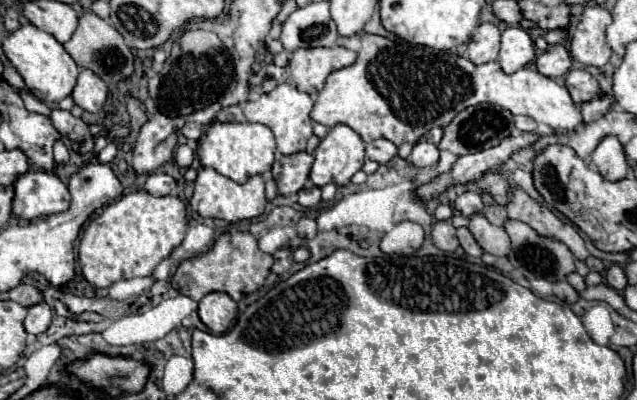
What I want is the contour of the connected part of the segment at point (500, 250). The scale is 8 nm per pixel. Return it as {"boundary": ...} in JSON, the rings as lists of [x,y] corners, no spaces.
{"boundary":[[[474,214],[470,218],[468,230],[474,234],[476,242],[482,246],[484,252],[494,256],[508,256],[510,252],[510,236],[504,228],[490,224],[482,214]]]}

